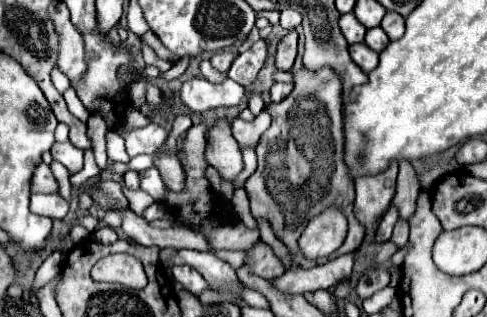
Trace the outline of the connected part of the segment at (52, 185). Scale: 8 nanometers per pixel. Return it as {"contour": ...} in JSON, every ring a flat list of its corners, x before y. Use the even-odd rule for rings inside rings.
{"contour":[[41,162,41,164,35,168,35,172,33,172,31,192,45,192,45,194,49,194,49,192,57,192,57,190,59,190,59,188,57,188,55,176,51,174,49,166]]}

